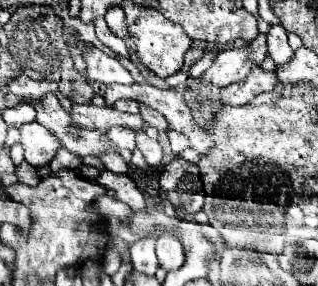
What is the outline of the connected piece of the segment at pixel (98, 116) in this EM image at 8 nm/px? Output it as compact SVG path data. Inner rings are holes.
M91 103L73 105L71 119L73 119L75 125L89 127L89 129L95 127L99 131L107 131L113 125L123 125L123 127L129 127L129 129L137 131L145 123L143 117L141 117L141 113L131 115L131 113L121 113L121 111L109 109L109 107L95 107Z

